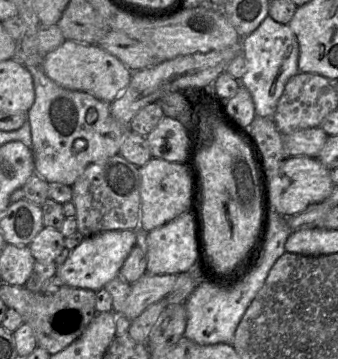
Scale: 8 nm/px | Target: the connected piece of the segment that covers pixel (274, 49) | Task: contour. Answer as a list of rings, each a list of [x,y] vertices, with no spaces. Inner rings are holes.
[[[267,16],[255,31],[241,38],[241,43],[246,72],[239,80],[240,84],[252,96],[255,115],[272,118],[286,83],[299,72],[298,40],[288,24],[278,23]]]

